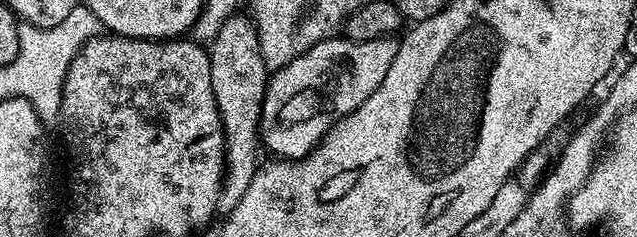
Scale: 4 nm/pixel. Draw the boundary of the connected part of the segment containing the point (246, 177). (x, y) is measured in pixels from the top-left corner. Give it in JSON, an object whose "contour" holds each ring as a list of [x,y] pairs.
{"contour":[[[235,16],[226,19],[218,29],[217,36],[209,43],[208,49],[212,92],[216,96],[226,141],[226,172],[222,175],[222,195],[218,197],[218,209],[229,212],[236,208],[236,204],[240,204],[240,196],[248,192],[248,184],[252,184],[252,176],[260,165],[258,150],[260,151],[262,105],[266,95],[268,71],[260,52],[258,30],[249,17]]]}

